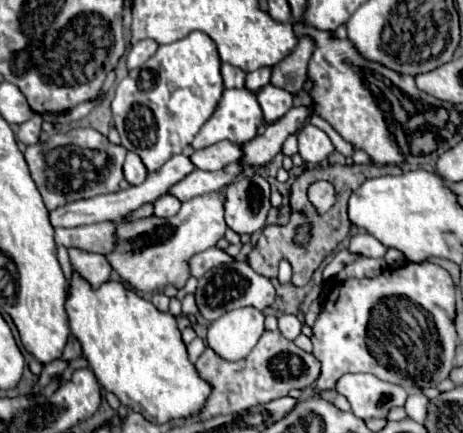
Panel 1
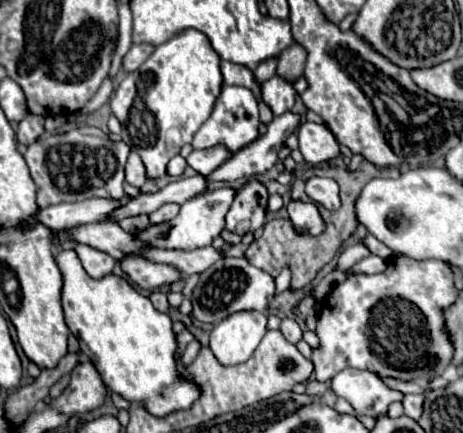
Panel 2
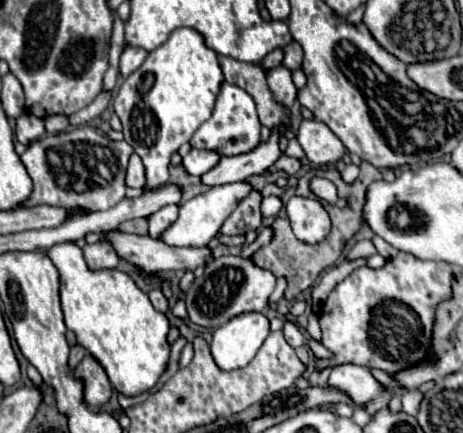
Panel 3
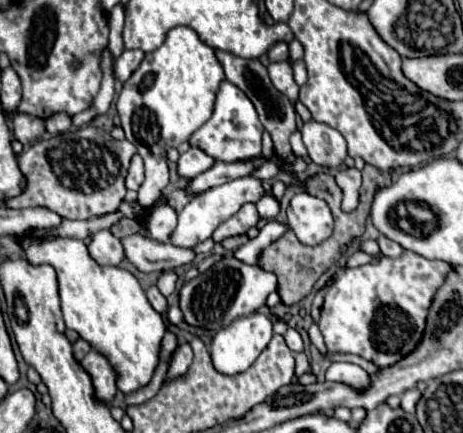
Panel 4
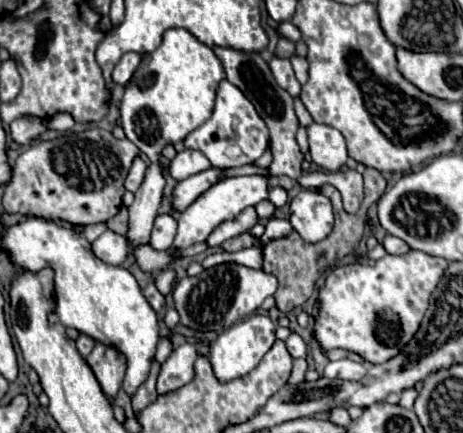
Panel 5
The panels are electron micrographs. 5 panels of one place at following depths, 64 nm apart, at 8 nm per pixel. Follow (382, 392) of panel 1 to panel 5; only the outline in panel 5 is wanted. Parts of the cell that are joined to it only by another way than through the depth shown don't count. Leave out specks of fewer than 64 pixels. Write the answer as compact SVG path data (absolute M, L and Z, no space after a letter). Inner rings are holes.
M336 360L336 362L330 362L326 368L324 368L324 378L342 378L342 380L352 380L352 382L358 382L364 378L364 372L366 368L358 362L352 362L352 360Z

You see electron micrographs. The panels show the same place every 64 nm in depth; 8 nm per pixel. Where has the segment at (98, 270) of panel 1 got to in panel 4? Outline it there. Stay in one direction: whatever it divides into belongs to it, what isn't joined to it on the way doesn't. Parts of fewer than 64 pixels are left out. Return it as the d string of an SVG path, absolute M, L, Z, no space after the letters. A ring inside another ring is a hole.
M102 230L94 234L92 242L88 244L88 254L100 266L118 266L124 260L124 250L118 238L110 234L110 230Z

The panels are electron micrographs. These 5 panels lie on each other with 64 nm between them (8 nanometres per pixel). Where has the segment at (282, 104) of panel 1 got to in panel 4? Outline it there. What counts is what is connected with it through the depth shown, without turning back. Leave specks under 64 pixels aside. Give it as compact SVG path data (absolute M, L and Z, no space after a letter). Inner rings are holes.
M274 62L268 66L270 80L278 92L288 96L292 104L298 100L298 84L292 78L292 66L288 62Z

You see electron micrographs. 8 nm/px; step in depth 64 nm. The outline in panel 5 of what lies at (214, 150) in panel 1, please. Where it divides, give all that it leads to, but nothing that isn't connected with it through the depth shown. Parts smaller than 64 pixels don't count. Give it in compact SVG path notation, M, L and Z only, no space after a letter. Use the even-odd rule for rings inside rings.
M184 150L178 152L176 158L170 162L170 174L176 180L186 180L192 174L208 170L212 164L200 150Z

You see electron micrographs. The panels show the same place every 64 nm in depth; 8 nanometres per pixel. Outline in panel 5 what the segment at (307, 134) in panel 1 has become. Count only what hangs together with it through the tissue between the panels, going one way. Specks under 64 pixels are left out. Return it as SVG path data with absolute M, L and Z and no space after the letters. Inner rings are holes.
M312 122L306 130L308 130L312 162L316 162L318 166L322 166L328 172L340 170L348 160L344 136L336 128L318 124L318 122Z

